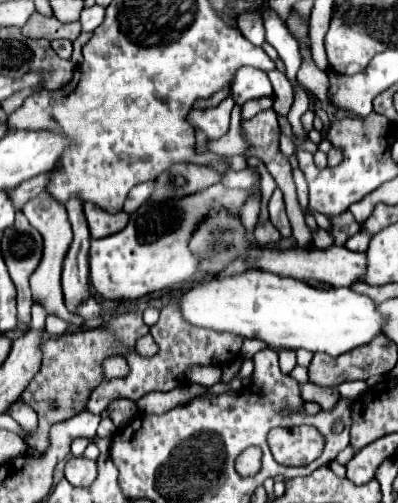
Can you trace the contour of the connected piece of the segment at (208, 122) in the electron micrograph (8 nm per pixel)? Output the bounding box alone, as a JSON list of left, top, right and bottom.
[189,94,233,140]

